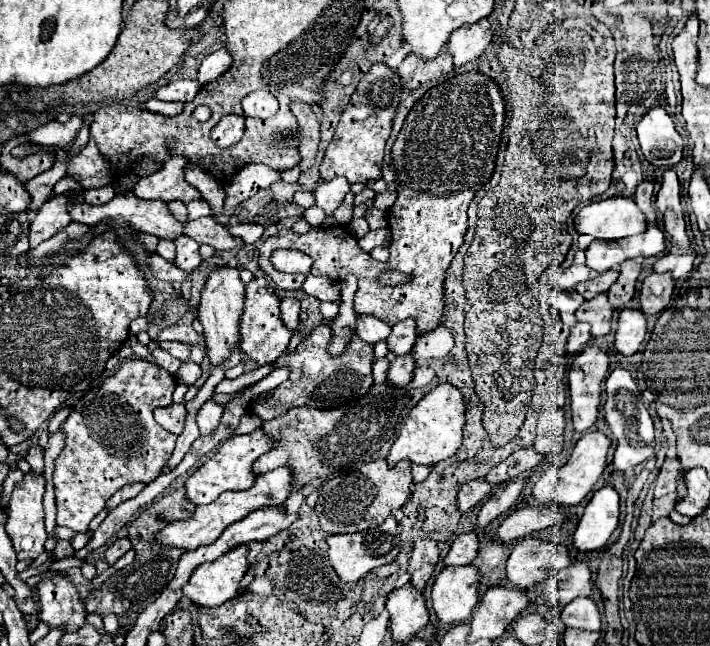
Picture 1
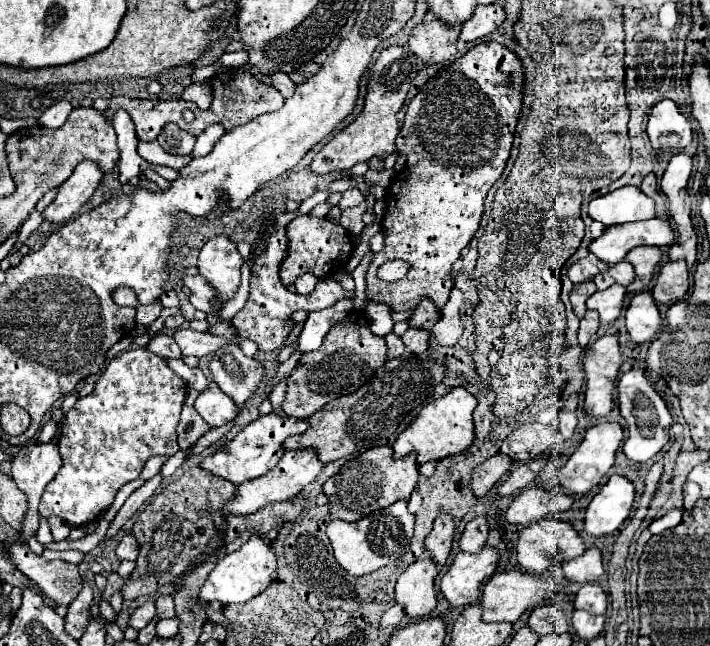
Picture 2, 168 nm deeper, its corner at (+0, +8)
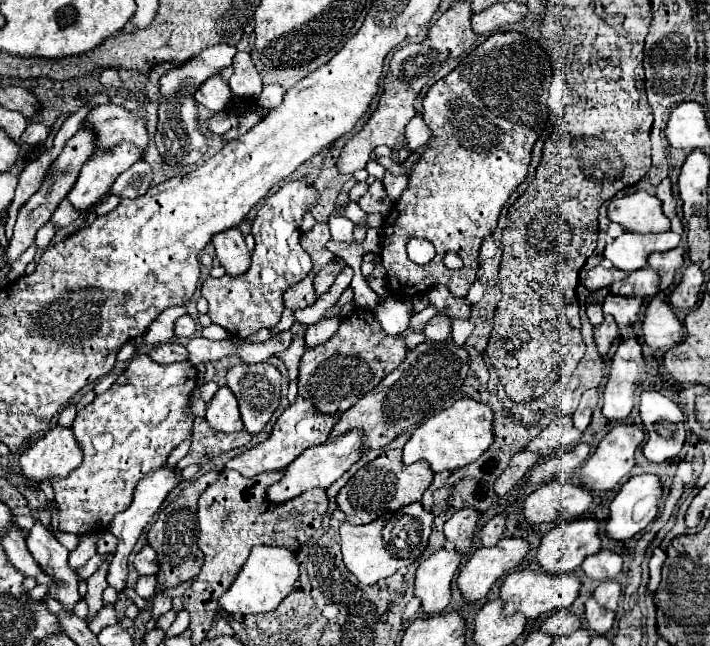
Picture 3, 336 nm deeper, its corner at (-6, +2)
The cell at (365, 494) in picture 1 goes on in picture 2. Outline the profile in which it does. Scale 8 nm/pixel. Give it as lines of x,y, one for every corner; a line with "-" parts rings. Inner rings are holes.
376,446
348,460
338,474
328,478
324,482
324,494
328,496
328,508
332,518
338,518
344,522
356,522
368,516
370,512
388,508
398,500
408,500
416,484
418,484
416,456
408,454
400,460
394,460
390,446

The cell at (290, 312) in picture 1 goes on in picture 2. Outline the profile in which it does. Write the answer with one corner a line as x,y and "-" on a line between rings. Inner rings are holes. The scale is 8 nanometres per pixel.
302,274
300,280
296,280
296,294
310,294
316,286
316,276
312,274

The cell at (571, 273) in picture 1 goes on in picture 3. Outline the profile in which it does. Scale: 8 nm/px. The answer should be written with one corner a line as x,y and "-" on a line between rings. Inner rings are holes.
604,260
602,264
598,264
596,268
592,268
586,276
586,288
590,292
594,290
600,290
600,288
610,288
616,280
622,280
626,278
628,272
622,272
618,268
614,268
608,260

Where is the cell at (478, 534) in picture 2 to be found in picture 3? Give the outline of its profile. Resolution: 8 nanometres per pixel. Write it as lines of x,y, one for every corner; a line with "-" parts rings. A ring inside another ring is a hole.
494,516
486,522
486,526
480,530
480,542
482,546
494,546
506,530
506,516

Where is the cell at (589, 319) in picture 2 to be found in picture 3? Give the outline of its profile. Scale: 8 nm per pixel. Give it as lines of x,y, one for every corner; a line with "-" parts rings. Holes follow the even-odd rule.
606,316
604,322
602,322
600,326
594,328
594,340
596,340
598,352
600,352
602,356
606,356
608,350
610,350
610,346
612,346
612,342
614,342
618,336
620,336
620,332
618,332
618,324
614,322
614,318

